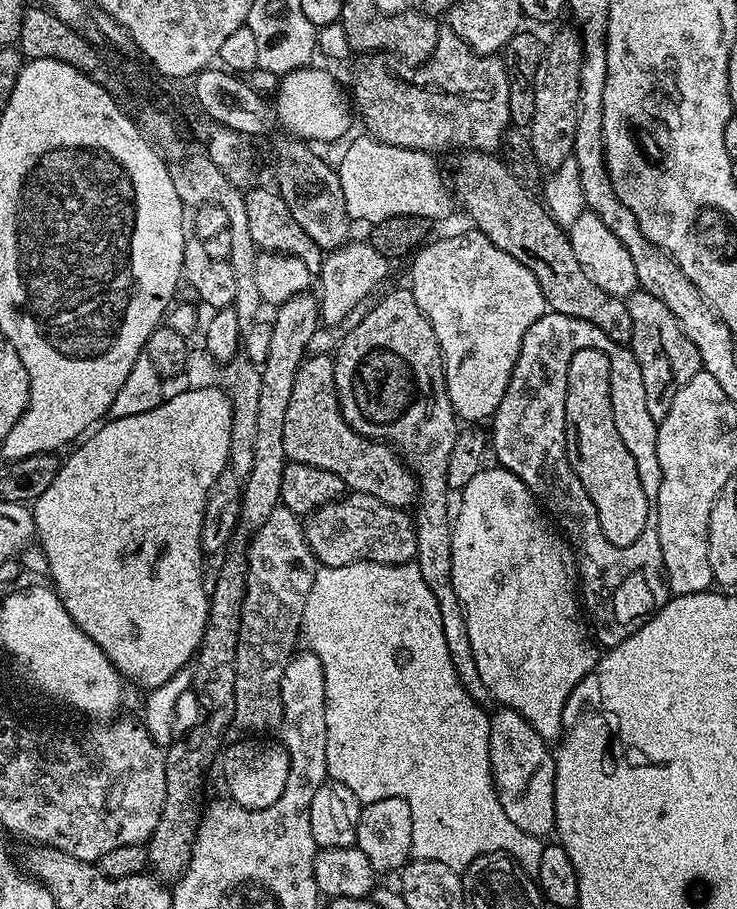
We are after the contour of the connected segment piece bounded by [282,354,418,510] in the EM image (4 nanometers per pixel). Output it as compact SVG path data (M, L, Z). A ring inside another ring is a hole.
M309 355L296 371L290 406L286 406L286 430L282 430L282 446L286 446L291 463L330 470L342 478L345 489L370 494L386 502L386 506L405 510L417 503L418 481L409 465L398 455L397 449L387 442L369 440L358 434L340 413L331 355Z

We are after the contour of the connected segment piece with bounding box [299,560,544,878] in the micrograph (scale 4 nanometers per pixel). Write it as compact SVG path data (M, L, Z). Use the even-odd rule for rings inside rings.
M363 560L362 562L354 562L346 566L338 566L337 568L317 567L316 577L313 580L313 588L310 590L309 600L305 604L305 610L301 615L300 633L302 640L308 644L307 651L316 655L318 662L322 662L322 670L324 671L324 685L326 686L326 766L328 767L328 775L331 779L342 782L342 786L347 786L349 790L354 790L354 794L362 802L369 800L381 800L383 796L397 796L402 798L410 806L410 822L412 823L412 856L418 860L429 860L430 862L442 862L442 866L450 866L456 872L463 873L464 869L470 866L470 862L474 862L474 858L478 858L487 852L503 852L505 856L512 857L519 864L520 869L527 876L535 878L538 874L538 858L542 858L542 850L544 844L541 837L531 836L522 830L518 830L518 826L514 826L514 822L510 822L510 818L506 818L506 810L502 810L502 802L496 793L496 786L492 783L492 767L490 766L490 716L486 711L483 712L481 705L473 698L470 693L464 689L462 682L458 678L458 674L454 670L454 662L450 662L450 650L446 650L446 634L442 634L442 614L438 614L438 602L434 598L434 594L430 594L430 586L426 586L425 580L422 578L422 570L418 570L418 566L414 562L407 564L379 564L378 562L370 562Z

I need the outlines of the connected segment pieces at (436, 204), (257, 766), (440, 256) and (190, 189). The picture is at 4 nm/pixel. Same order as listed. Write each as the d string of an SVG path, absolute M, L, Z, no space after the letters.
M361 134L345 150L344 157L338 163L340 189L349 221L365 220L365 225L371 226L382 222L387 216L421 216L436 222L450 215L452 204L454 208L454 192L446 183L446 176L440 173L436 160L437 157L431 152L390 146Z
M268 736L244 740L232 745L229 743L220 755L220 767L233 803L240 804L243 808L264 809L273 805L282 796L285 790L286 779L289 777L290 762L289 752L284 744L276 738Z
M469 230L457 236L434 240L425 243L410 260L410 287L414 302L418 302L418 310L426 314L438 338L440 356L444 359L444 381L452 409L461 421L484 422L496 413L498 402L502 402L502 394L506 394L526 330L530 330L530 326L534 326L534 322L545 314L542 286L538 286L538 278L534 278L534 274L530 274L530 270L526 270L518 258L510 258L506 250L498 250L498 246L494 246L486 234Z
M204 154L190 157L188 168L173 167L170 175L174 190L178 190L178 198L185 206L197 209L202 204L213 204L226 210L226 218L230 218L230 254L227 262L234 270L236 279L232 307L240 319L241 325L251 325L257 319L256 311L262 308L262 301L258 294L258 285L254 282L254 262L258 255L258 249L254 238L250 238L250 221L246 218L244 192L232 185L223 176L222 170Z

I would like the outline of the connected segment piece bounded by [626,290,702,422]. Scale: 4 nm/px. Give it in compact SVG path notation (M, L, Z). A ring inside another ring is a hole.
M643 290L632 292L626 297L626 303L630 310L630 322L632 323L632 343L630 345L634 358L641 367L642 381L645 387L646 409L654 421L659 422L670 414L670 406L674 402L674 394L694 374L702 371L698 346L686 338L678 318L674 318L672 311L654 294Z

